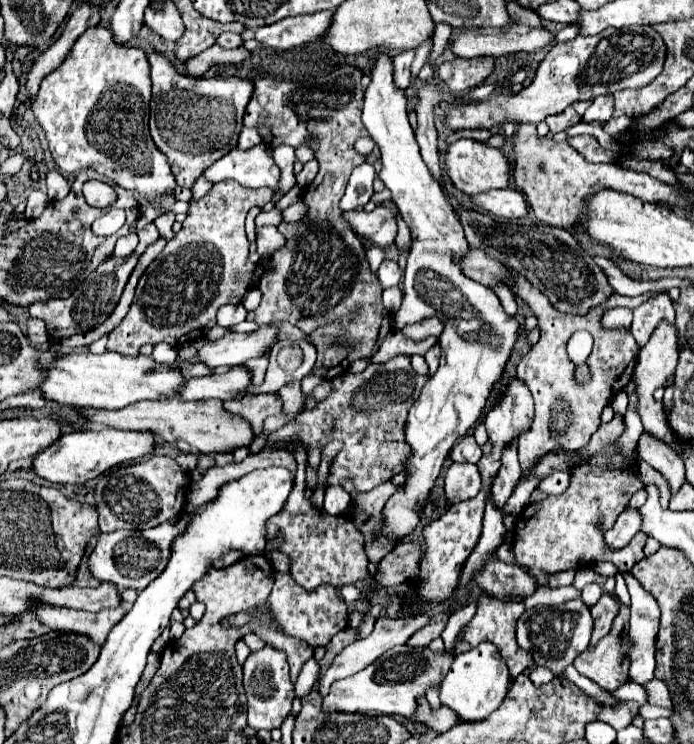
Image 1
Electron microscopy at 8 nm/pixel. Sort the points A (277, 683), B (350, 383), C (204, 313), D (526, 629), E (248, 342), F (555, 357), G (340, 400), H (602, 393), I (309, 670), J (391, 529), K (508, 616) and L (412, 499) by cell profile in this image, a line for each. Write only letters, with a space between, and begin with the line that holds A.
A
B G
C
D
E
F H
I
J L
K

